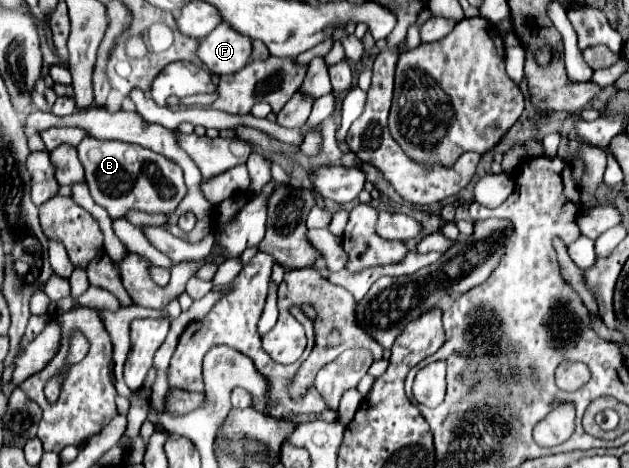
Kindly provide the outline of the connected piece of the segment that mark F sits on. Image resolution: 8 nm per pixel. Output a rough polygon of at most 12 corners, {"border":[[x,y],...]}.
{"border":[[220,23],[196,55],[216,75],[250,59],[250,39]]}

